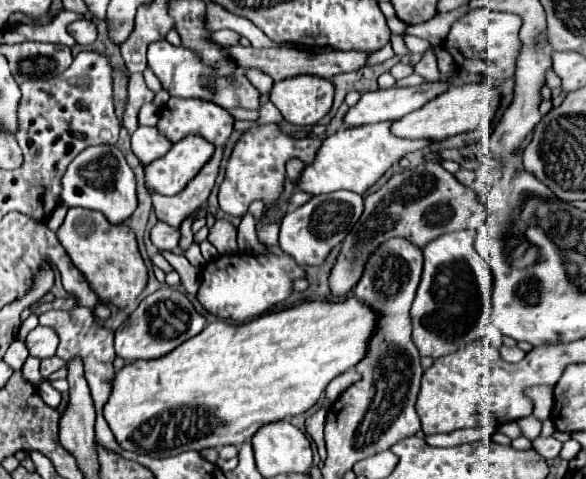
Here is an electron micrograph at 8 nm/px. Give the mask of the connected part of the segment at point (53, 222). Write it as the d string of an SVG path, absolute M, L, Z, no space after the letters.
M60 203L58 207L49 215L46 223L52 231L56 232L58 230L64 221L67 210L68 206L64 203Z

